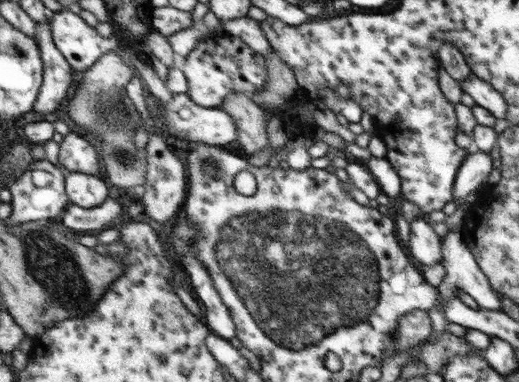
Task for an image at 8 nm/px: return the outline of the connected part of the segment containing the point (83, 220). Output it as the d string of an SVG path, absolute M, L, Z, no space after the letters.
M108 200L106 206L102 205L93 209L71 204L59 220L59 225L70 233L82 230L100 230L110 222L120 222L124 208L116 200Z

